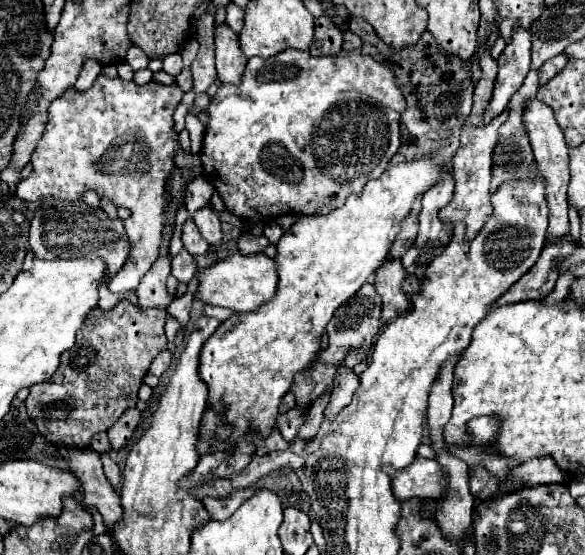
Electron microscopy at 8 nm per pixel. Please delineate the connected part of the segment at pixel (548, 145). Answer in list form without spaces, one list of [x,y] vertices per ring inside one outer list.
[[[533,99],[527,105],[523,119],[525,119],[525,127],[527,127],[527,133],[529,133],[531,145],[533,145],[537,167],[541,171],[541,177],[545,179],[545,199],[549,203],[549,239],[547,239],[547,243],[549,243],[549,241],[557,241],[557,239],[561,239],[569,233],[569,217],[567,217],[567,209],[569,209],[569,203],[567,203],[569,153],[567,151],[569,149],[565,145],[561,129],[557,127],[557,121],[553,117],[553,109],[547,107],[545,103]]]

